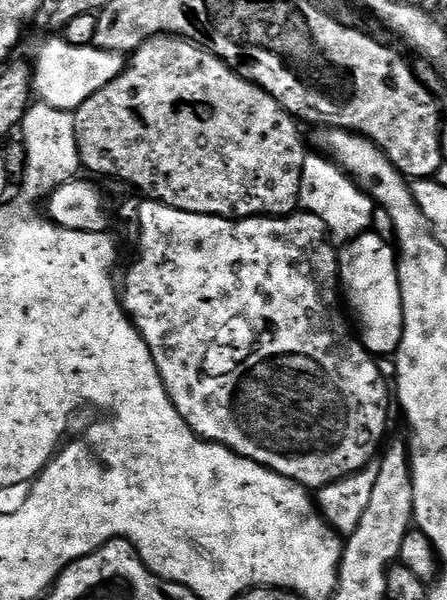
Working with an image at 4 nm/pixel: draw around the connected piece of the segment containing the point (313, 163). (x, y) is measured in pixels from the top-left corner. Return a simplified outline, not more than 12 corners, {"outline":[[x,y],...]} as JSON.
{"outline":[[305,157],[299,206],[336,243],[374,225],[373,198],[328,157]]}

